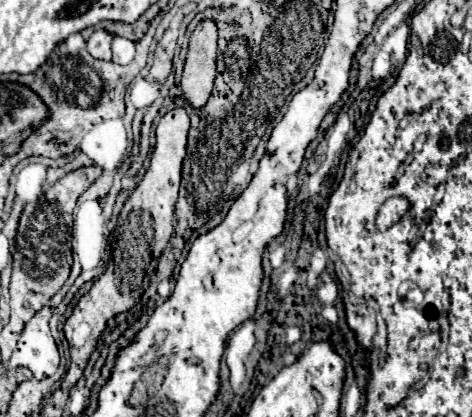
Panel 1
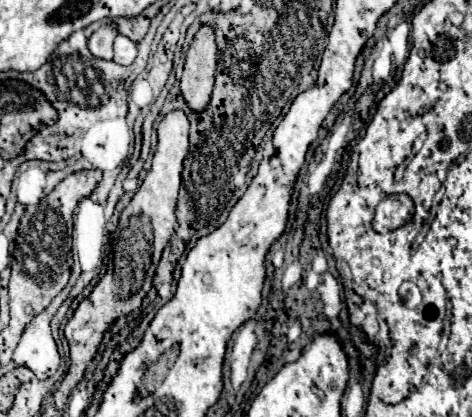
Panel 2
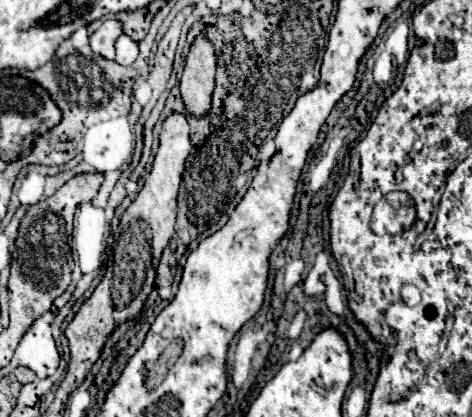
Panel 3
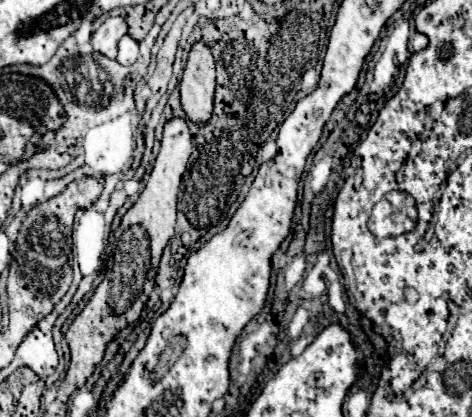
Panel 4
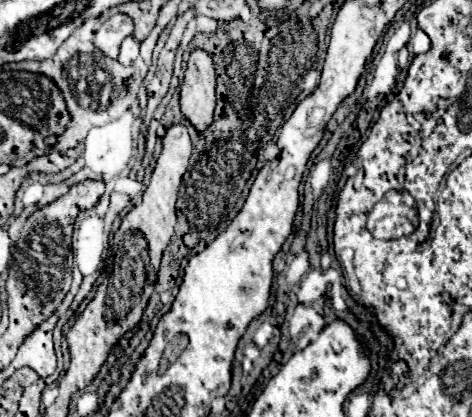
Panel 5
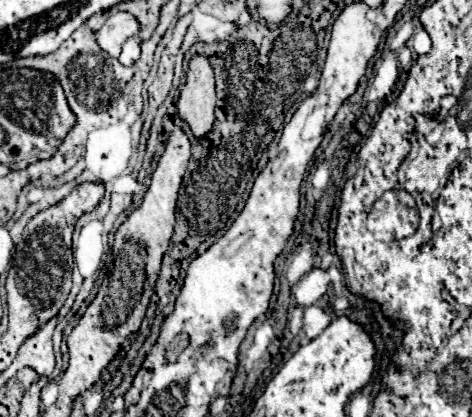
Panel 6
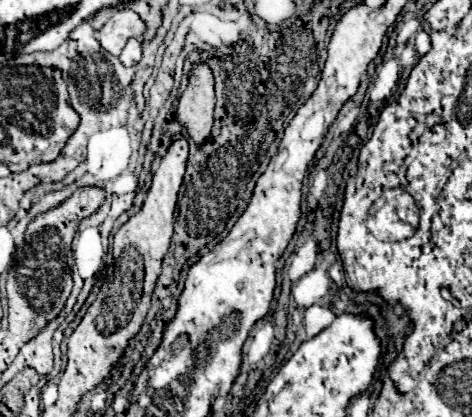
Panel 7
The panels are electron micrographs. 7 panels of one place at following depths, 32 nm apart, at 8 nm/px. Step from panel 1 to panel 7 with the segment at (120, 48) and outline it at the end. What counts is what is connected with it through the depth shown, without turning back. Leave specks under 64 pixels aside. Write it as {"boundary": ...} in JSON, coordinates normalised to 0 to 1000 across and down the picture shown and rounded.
{"boundary":[[[275,91],[275,96],[267,101],[258,129],[254,129],[254,149],[258,149],[263,158],[284,158],[284,153],[297,144],[297,125],[301,125],[301,115],[297,115],[297,96]]]}

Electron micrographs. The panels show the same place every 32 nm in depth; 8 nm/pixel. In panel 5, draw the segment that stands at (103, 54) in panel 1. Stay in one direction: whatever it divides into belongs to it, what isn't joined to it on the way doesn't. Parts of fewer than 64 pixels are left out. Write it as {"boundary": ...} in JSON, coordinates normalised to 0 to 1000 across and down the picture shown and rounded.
{"boundary":[[[246,34],[229,43],[199,82],[199,110],[229,139],[246,139],[254,101],[263,96],[263,86],[275,82],[280,82],[280,48],[267,34]]]}

